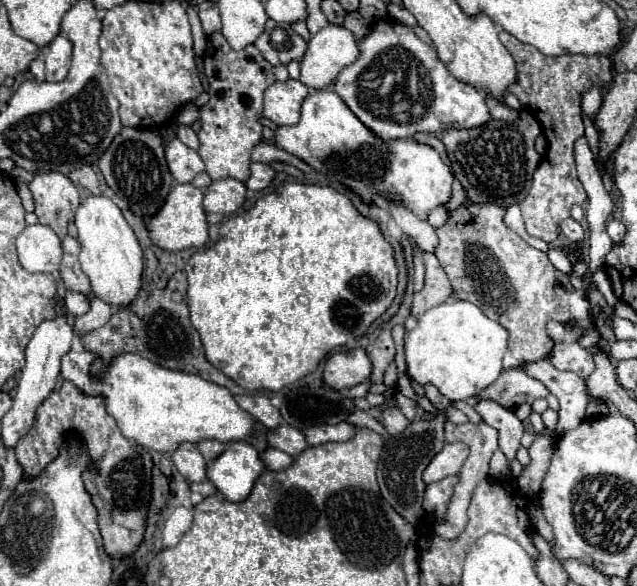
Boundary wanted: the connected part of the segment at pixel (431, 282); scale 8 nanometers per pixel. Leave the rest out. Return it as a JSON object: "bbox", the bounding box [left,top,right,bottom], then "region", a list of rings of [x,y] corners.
{"bbox":[410,253,454,317],"region":[[[420,253],[426,265],[426,279],[424,279],[424,287],[420,291],[414,293],[412,299],[412,307],[410,307],[410,315],[418,317],[424,311],[444,303],[446,299],[450,299],[454,295],[454,289],[442,269],[442,265],[438,263],[434,253]]]}

